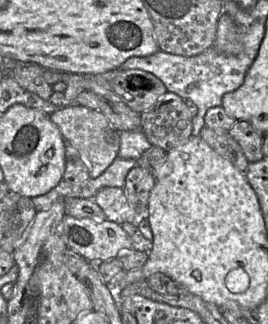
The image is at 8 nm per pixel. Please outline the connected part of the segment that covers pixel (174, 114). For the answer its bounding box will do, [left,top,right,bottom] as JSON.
[141,91,192,152]

